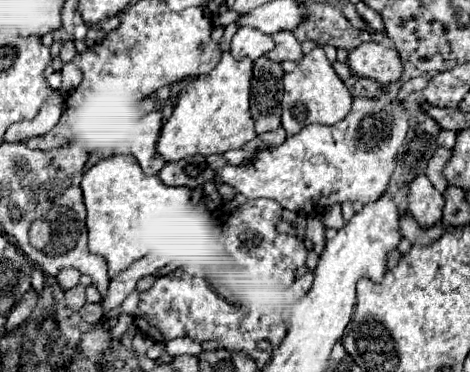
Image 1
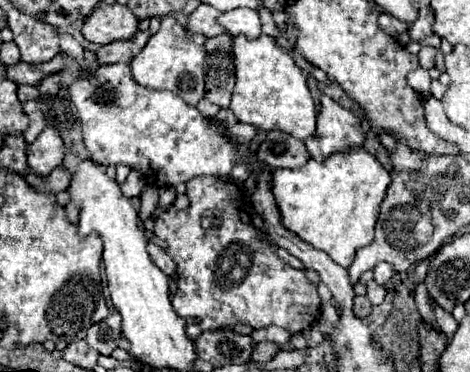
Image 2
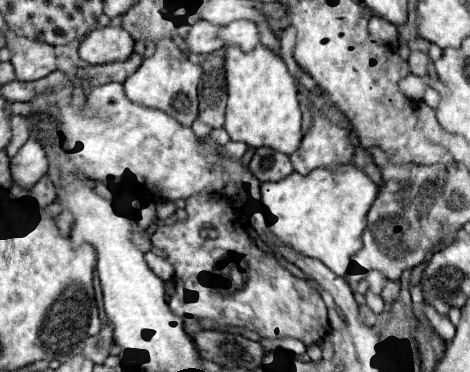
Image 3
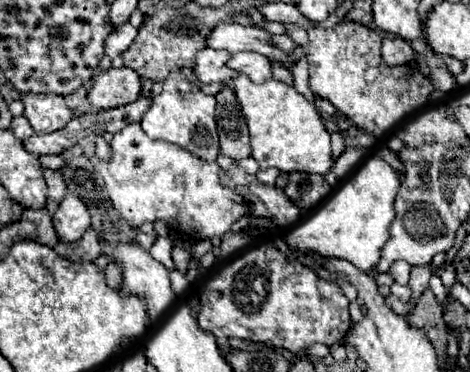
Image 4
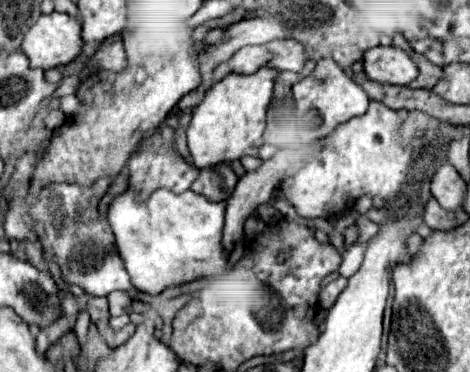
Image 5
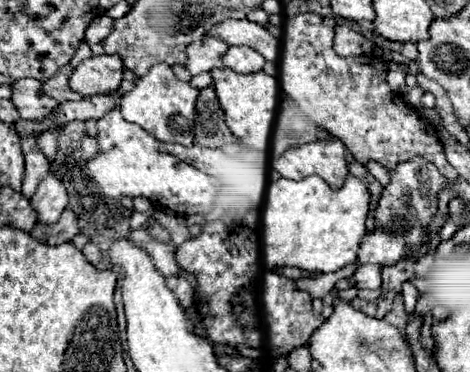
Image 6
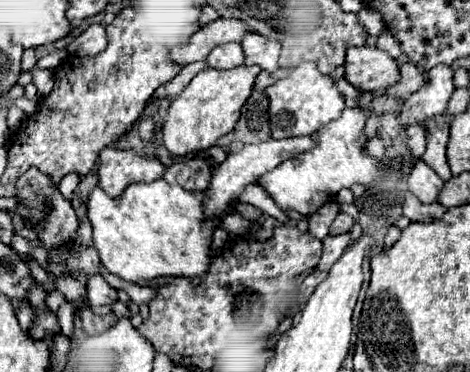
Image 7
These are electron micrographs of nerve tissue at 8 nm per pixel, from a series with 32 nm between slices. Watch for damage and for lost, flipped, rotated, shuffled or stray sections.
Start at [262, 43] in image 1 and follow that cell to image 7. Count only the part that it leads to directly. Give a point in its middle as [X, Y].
[227, 56]

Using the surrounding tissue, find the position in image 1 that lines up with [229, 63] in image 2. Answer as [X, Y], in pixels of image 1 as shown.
[257, 90]

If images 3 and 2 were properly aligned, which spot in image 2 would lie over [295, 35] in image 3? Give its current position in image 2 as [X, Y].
[301, 30]

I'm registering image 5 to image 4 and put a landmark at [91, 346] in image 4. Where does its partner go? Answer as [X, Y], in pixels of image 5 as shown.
[447, 311]

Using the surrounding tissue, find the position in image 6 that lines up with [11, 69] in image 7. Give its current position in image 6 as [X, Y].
[430, 61]

